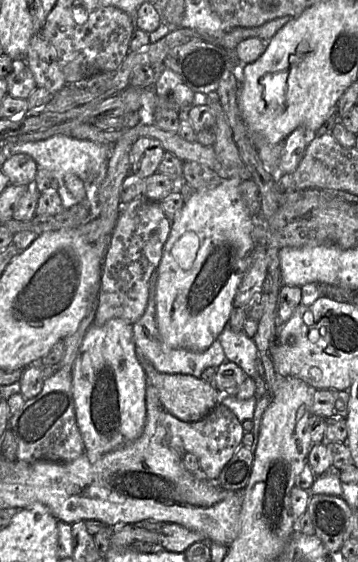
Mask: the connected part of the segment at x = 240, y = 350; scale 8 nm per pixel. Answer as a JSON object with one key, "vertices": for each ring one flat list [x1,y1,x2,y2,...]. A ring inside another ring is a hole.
{"vertices":[[227,323,217,340,223,347,226,361,237,364,251,378,258,376,256,366,258,348,253,338,248,337,242,330,233,331]]}

